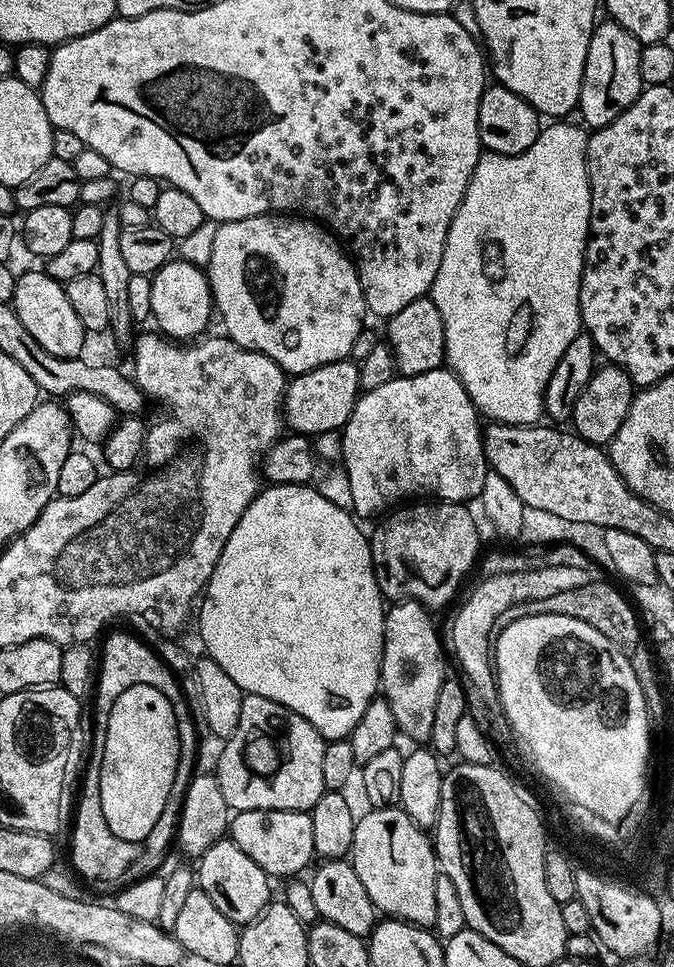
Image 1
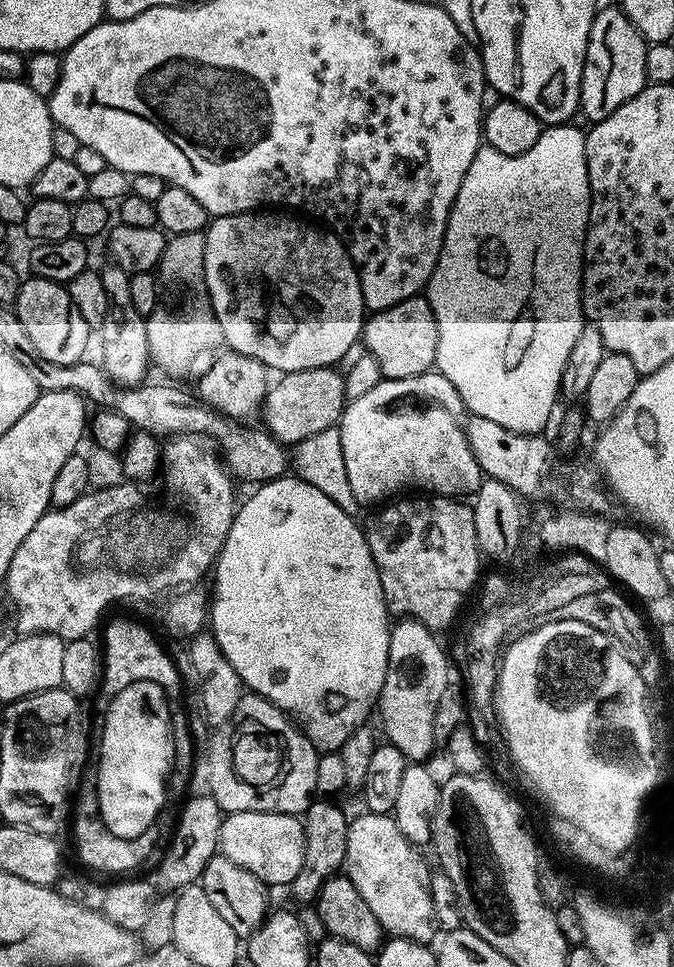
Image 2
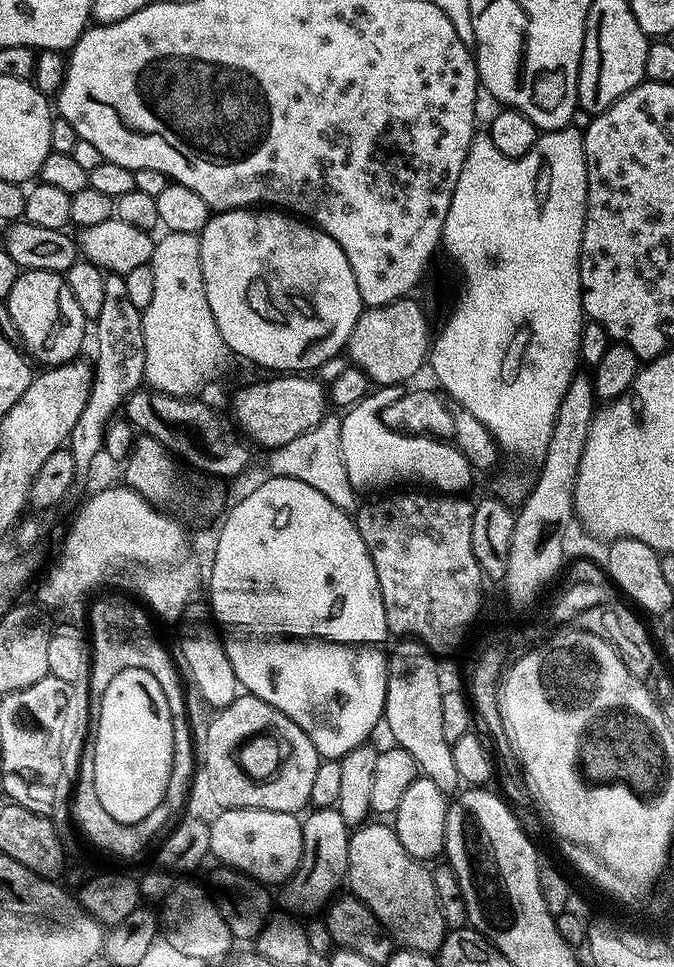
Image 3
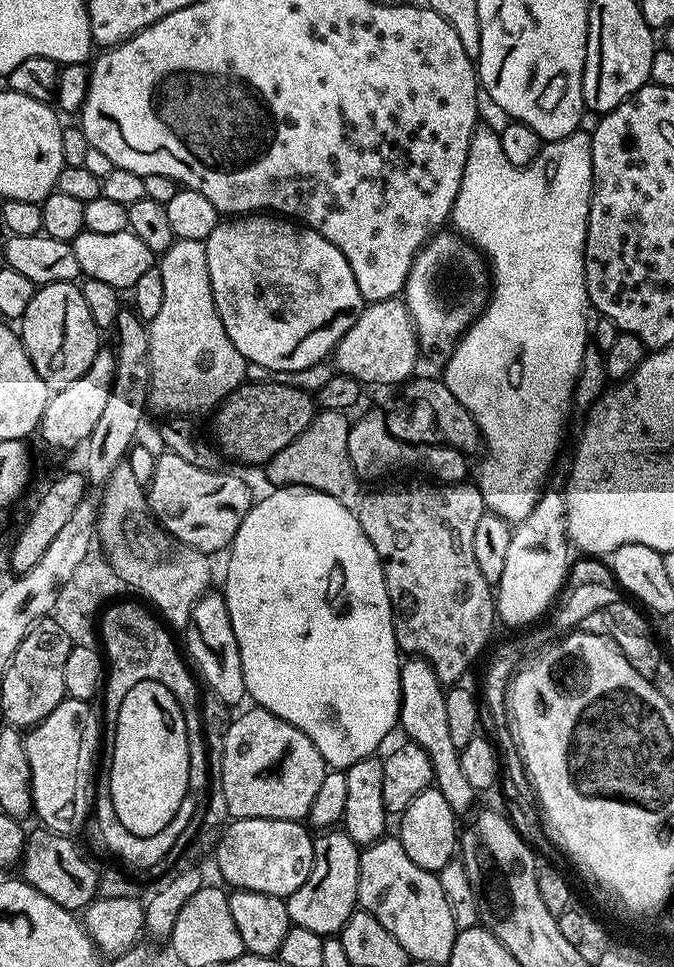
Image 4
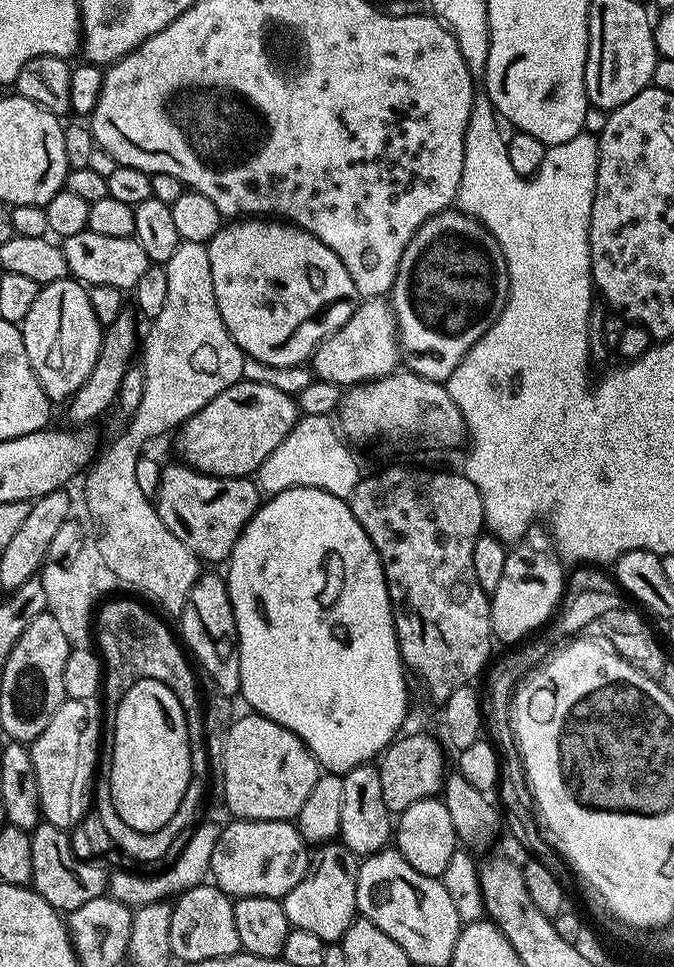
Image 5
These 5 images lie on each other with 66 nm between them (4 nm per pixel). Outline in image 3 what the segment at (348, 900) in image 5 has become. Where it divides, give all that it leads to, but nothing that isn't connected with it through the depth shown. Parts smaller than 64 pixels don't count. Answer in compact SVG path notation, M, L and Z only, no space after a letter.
M312 808L302 820L302 838L304 839L304 858L300 862L300 869L297 870L292 879L283 885L284 904L293 913L316 912L327 909L330 901L341 891L348 874L348 837L350 825L342 818L339 808Z

